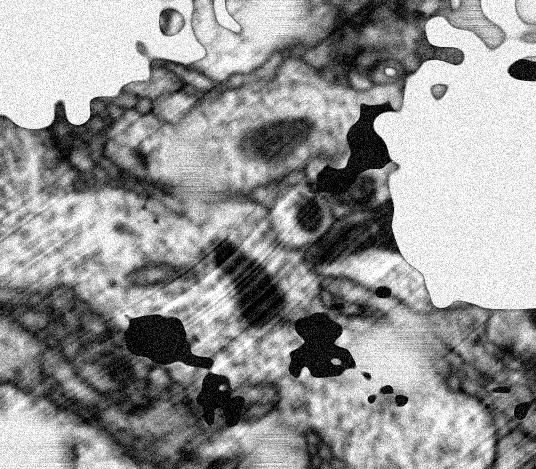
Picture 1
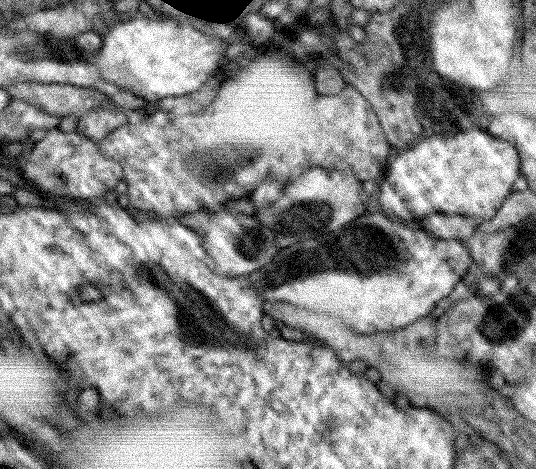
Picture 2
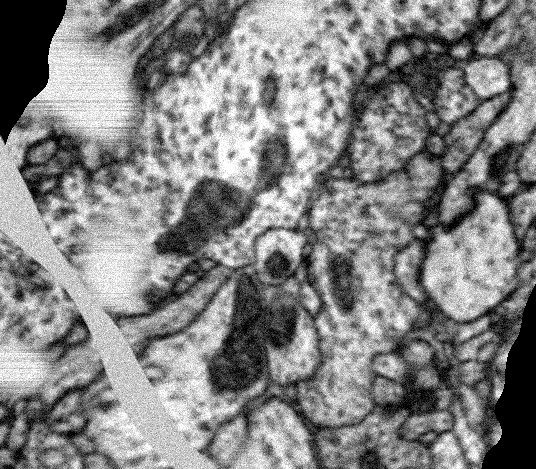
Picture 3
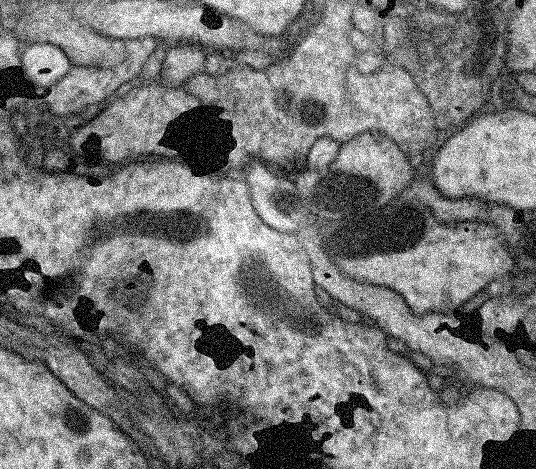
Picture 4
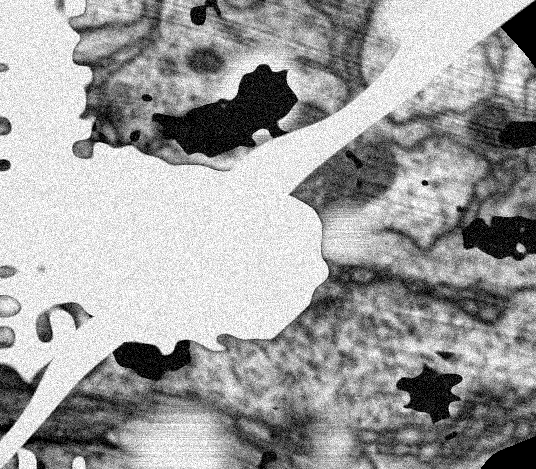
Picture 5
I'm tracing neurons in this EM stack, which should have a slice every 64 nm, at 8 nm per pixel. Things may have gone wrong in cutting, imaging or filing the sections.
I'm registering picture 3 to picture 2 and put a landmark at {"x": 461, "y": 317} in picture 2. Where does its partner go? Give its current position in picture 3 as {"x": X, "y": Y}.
{"x": 64, "y": 463}

